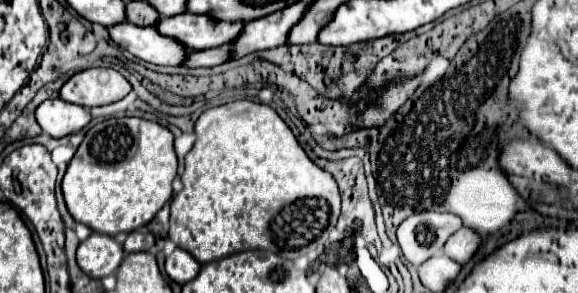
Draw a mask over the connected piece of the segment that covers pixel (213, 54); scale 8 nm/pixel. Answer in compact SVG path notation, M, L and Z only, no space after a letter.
M223 45L223 47L203 49L203 51L191 51L187 53L183 65L185 67L213 67L225 61L229 61L229 49Z

